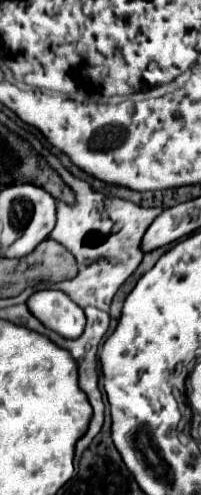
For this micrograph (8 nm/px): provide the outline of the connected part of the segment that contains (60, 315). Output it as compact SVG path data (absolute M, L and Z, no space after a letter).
M36 291L26 305L38 321L66 339L76 339L84 331L84 311L64 291Z

